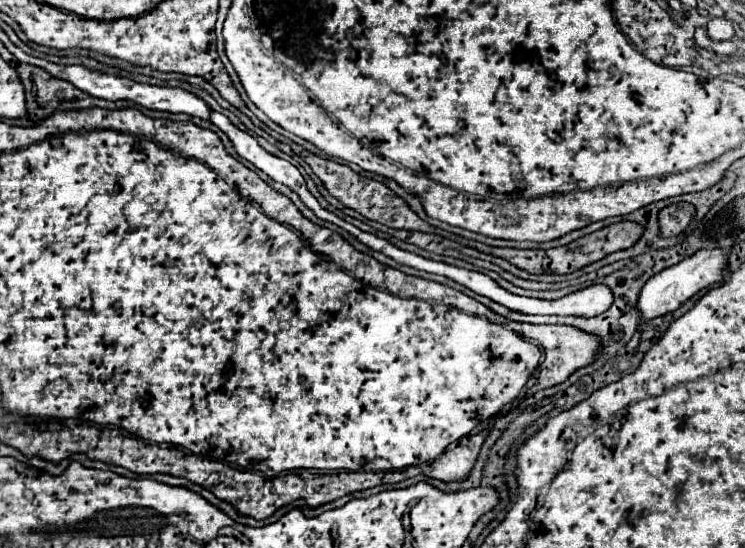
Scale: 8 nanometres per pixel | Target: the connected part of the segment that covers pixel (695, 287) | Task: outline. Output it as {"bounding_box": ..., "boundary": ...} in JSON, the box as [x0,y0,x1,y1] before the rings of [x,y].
{"bounding_box":[639,250,729,322],"boundary":[[[699,250],[697,254],[693,254],[691,258],[681,260],[679,264],[661,270],[659,274],[651,276],[643,290],[641,290],[641,300],[639,300],[639,320],[647,322],[653,320],[657,316],[675,312],[683,302],[687,302],[693,294],[697,294],[699,290],[715,284],[721,280],[723,268],[727,264],[727,252],[729,250]]]}

